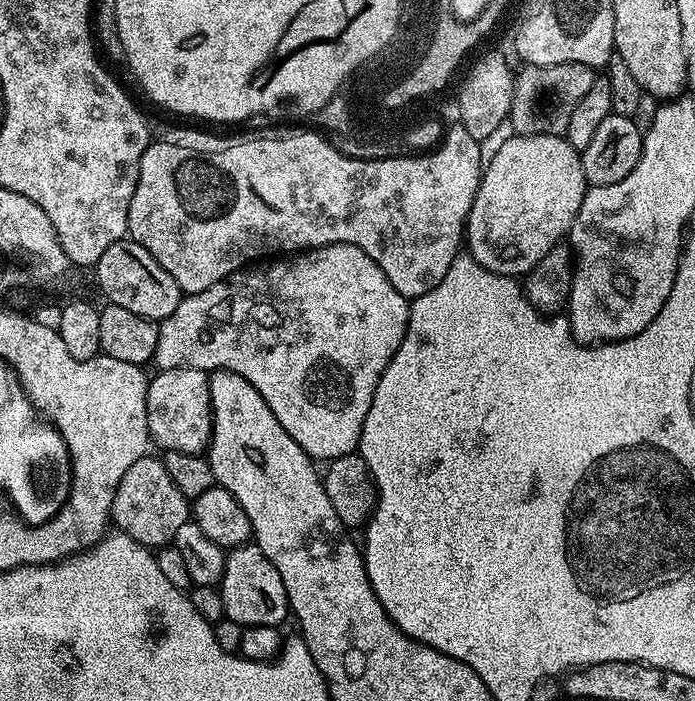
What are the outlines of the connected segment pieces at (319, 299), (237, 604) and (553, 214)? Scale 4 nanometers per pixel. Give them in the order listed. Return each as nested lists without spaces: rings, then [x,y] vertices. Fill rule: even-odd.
[[[327,244],[325,248],[309,248],[291,258],[276,258],[268,263],[272,262],[273,264],[268,264],[265,268],[256,268],[260,266],[245,267],[239,272],[232,273],[227,280],[210,286],[210,290],[202,290],[193,296],[185,295],[181,299],[178,310],[174,310],[174,314],[170,314],[170,318],[160,324],[158,346],[154,357],[154,364],[157,364],[155,367],[160,370],[202,368],[242,374],[242,378],[246,378],[246,382],[250,382],[250,386],[254,386],[254,390],[258,390],[258,394],[262,394],[266,406],[270,406],[270,410],[274,414],[274,418],[278,418],[282,430],[286,430],[286,434],[290,434],[290,438],[294,438],[294,442],[298,442],[298,446],[302,446],[302,450],[306,450],[306,454],[312,457],[313,461],[331,462],[339,456],[353,455],[360,443],[360,431],[366,422],[366,414],[370,410],[374,390],[378,386],[390,358],[394,358],[408,329],[409,297],[398,294],[398,290],[394,290],[394,286],[390,286],[390,278],[386,278],[386,274],[382,274],[382,266],[378,266],[378,262],[374,262],[374,258],[370,258],[370,254],[366,254],[366,250],[358,250],[358,246],[353,244]]]
[[[255,543],[242,544],[227,553],[224,576],[218,587],[222,594],[225,617],[241,626],[280,626],[284,619],[289,619],[286,586],[282,586],[282,578],[278,578],[278,570],[274,570],[270,558],[266,558],[266,554],[262,554]]]
[[[513,136],[508,142],[499,149],[499,153],[491,159],[490,165],[482,169],[480,185],[476,191],[476,197],[472,203],[472,209],[468,215],[468,223],[466,225],[466,248],[470,255],[477,260],[486,270],[496,272],[500,276],[510,276],[513,278],[527,277],[532,269],[537,268],[542,262],[542,258],[546,258],[546,254],[551,248],[557,247],[561,243],[560,240],[569,235],[572,230],[572,223],[578,214],[578,210],[582,206],[582,198],[586,191],[586,181],[584,179],[584,167],[580,161],[581,153],[574,146],[570,146],[570,142],[564,136]]]

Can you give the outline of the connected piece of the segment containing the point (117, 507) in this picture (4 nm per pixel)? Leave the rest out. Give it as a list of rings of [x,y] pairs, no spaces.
[[[146,454],[122,474],[112,503],[111,523],[149,550],[171,545],[178,534],[178,526],[189,523],[190,500],[174,486],[174,478],[166,474],[163,459]]]

